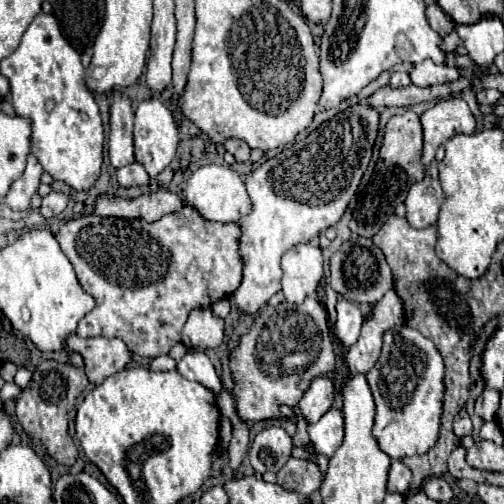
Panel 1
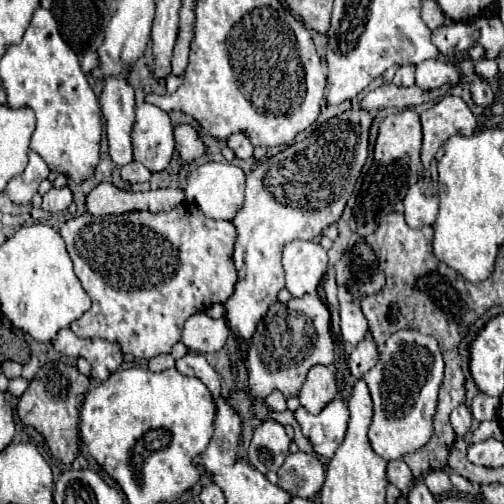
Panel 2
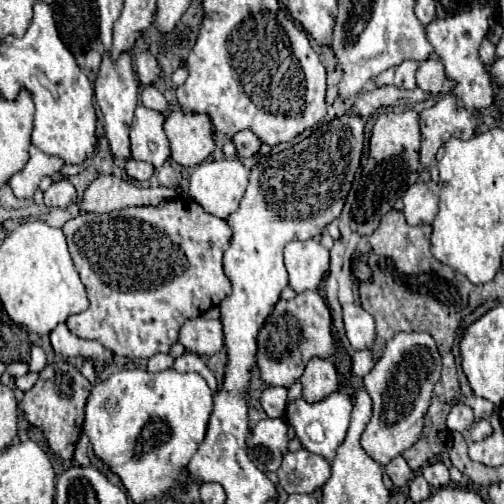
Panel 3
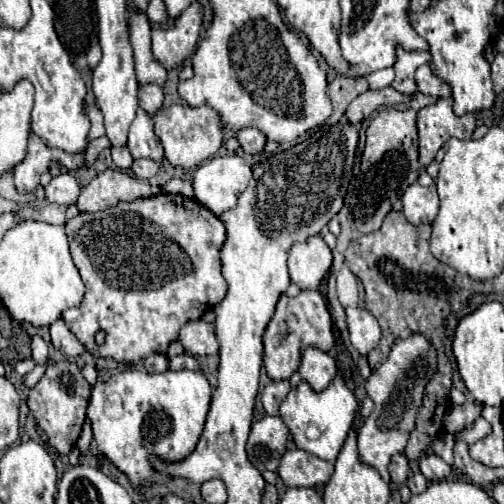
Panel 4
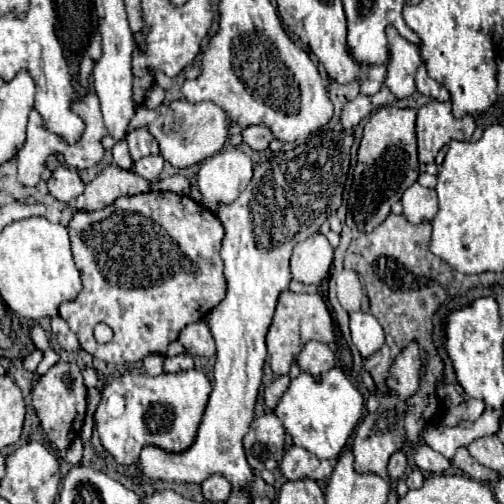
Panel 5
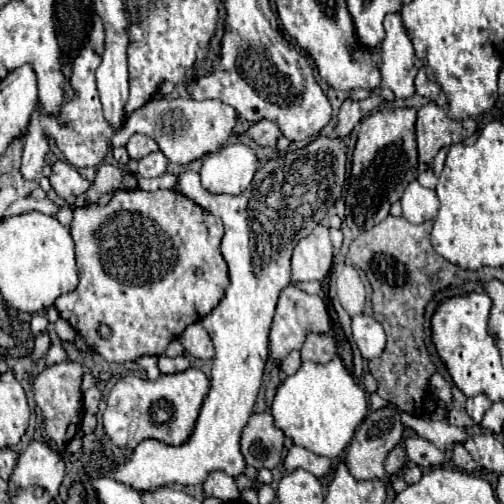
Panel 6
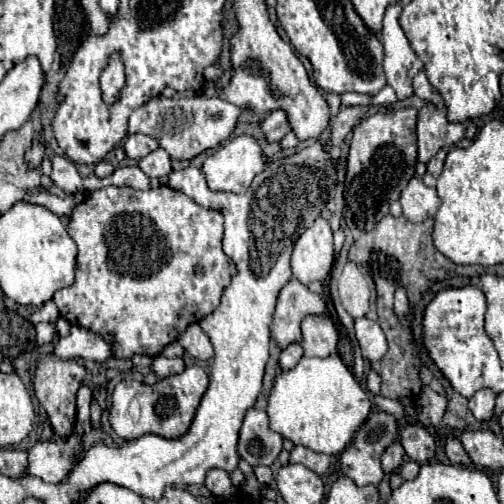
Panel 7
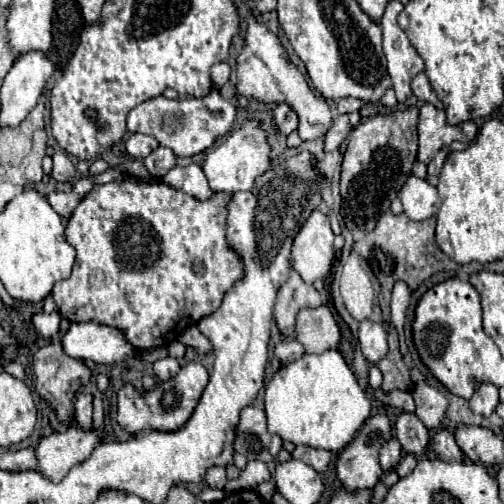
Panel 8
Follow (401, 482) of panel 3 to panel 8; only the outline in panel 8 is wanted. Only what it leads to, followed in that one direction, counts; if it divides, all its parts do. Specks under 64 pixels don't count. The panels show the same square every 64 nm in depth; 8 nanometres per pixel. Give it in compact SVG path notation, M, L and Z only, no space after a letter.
M396 438L388 440L388 444L384 444L384 448L380 450L380 466L384 472L390 472L396 468L396 464L402 458L402 446Z

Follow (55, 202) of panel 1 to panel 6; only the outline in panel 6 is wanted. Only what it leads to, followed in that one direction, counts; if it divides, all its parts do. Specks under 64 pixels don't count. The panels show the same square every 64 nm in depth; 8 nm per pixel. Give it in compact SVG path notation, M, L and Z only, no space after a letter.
M56 162L52 166L50 186L60 198L64 198L66 202L74 202L76 196L80 196L88 190L90 182L84 180L74 166L70 166L66 162Z

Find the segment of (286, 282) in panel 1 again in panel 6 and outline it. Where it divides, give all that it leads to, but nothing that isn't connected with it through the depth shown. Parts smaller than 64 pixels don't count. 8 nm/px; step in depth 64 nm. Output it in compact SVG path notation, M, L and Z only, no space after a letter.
M318 224L310 236L300 240L292 254L292 280L324 280L332 268L332 242L328 230Z

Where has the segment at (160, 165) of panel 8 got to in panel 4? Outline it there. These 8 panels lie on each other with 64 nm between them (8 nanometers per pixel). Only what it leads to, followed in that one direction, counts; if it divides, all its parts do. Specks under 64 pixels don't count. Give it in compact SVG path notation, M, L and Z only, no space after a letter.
M134 160L134 164L130 166L132 174L140 180L150 180L152 176L156 176L160 168L160 162L154 162L154 160Z

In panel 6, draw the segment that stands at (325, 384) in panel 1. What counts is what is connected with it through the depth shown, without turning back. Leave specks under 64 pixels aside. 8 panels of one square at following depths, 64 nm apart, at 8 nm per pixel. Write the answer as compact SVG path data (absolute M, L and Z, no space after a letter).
M308 334L300 354L302 354L302 362L316 362L316 364L330 362L336 356L336 346L332 340L332 334L328 334L328 336Z

